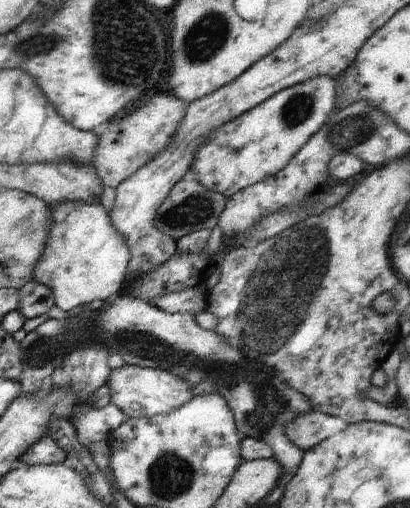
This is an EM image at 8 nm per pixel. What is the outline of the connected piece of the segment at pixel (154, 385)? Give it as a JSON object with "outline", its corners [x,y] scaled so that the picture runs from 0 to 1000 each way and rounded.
{"outline":[[[300,719],[273,726],[261,744],[261,758],[268,770],[268,795],[285,799],[315,823],[405,815],[473,781],[466,756],[451,748],[437,746],[395,726],[337,719]]]}

